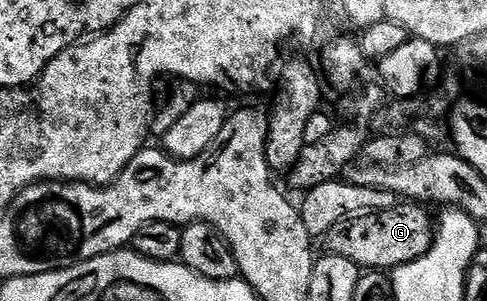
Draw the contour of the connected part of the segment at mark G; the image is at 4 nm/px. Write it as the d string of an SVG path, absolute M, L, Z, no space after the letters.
M399 202L383 212L350 216L337 222L325 237L326 251L333 256L349 258L363 270L394 270L421 258L435 242L436 225L433 216L419 202Z

